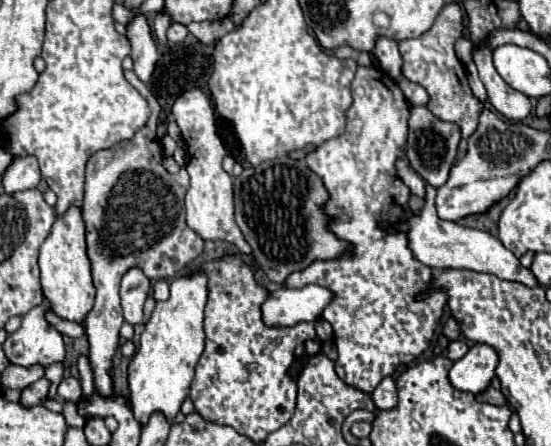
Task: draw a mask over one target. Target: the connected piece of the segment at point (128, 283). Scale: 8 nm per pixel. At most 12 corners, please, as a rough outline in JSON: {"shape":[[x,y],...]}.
{"shape":[[139,267],[121,279],[127,323],[143,321],[151,281]]}

